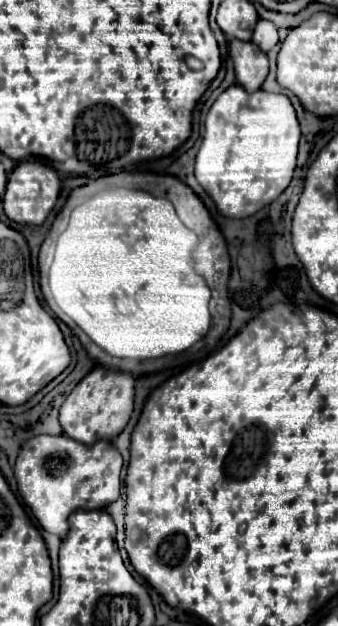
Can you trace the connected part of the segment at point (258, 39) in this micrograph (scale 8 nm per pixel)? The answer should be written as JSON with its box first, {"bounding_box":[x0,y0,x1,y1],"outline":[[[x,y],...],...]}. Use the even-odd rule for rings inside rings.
{"bounding_box":[251,19,279,53],"outline":[[[261,19],[255,27],[255,33],[253,33],[253,39],[251,39],[255,45],[259,45],[265,53],[269,49],[273,49],[277,43],[279,43],[279,37],[277,37],[277,27],[271,23],[271,21],[265,21]]]}

